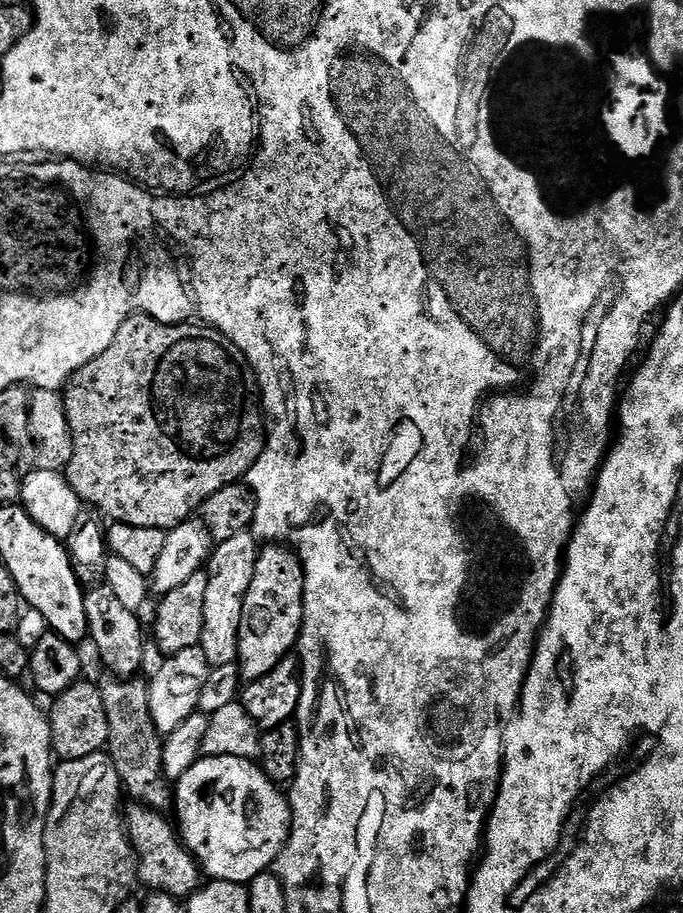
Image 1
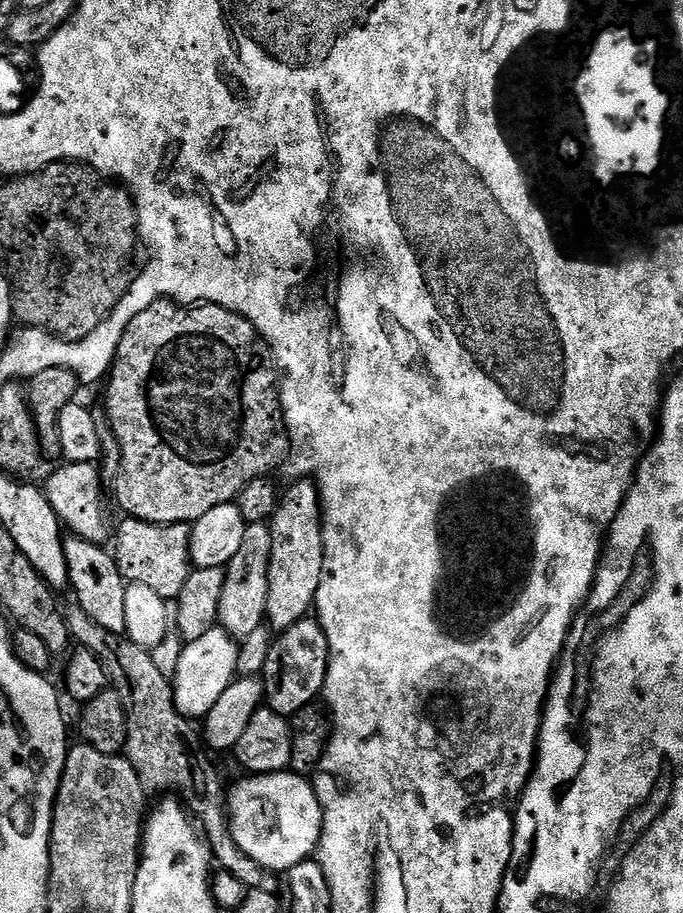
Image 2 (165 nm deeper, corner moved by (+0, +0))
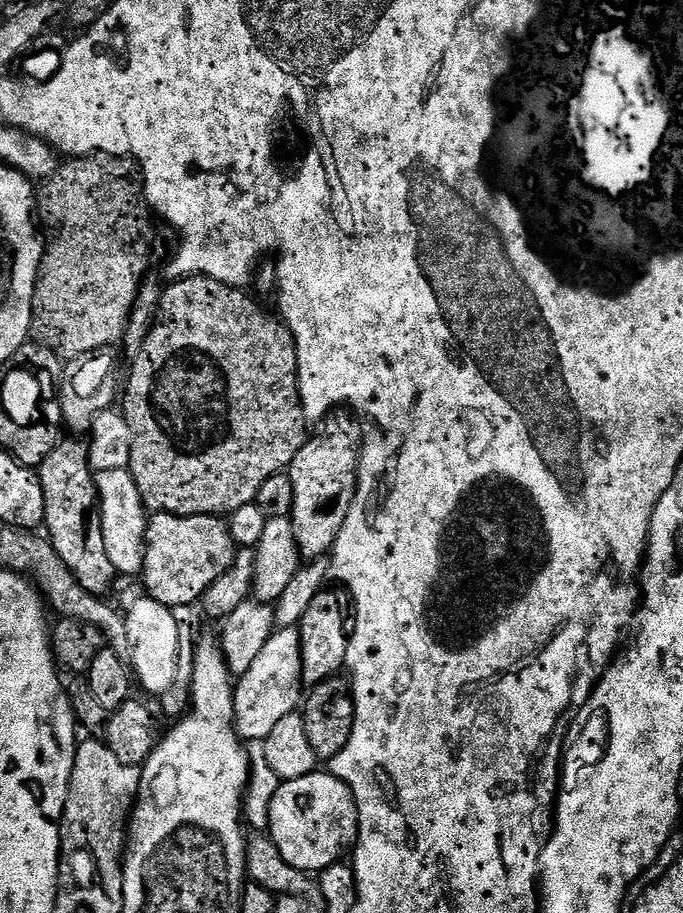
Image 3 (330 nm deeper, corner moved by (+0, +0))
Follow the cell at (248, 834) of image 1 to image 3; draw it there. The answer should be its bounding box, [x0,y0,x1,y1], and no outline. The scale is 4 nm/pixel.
[266,770,360,874]

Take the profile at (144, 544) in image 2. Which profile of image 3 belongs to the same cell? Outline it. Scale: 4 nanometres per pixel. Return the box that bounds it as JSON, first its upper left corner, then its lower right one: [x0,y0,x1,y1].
[142,512,238,609]

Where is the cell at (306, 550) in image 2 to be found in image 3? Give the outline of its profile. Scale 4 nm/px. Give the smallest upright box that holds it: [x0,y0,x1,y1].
[290,416,360,558]

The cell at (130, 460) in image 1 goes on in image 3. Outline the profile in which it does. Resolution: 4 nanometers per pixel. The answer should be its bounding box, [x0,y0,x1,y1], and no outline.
[122,275,310,516]

